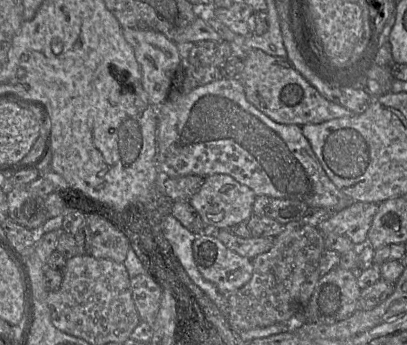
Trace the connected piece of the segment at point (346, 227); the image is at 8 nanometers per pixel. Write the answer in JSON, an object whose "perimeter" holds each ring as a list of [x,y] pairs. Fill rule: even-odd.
{"perimeter":[[[355,201],[347,208],[334,213],[317,228],[323,236],[344,235],[354,245],[359,245],[367,240],[368,231],[378,208],[379,204],[376,203]]]}

